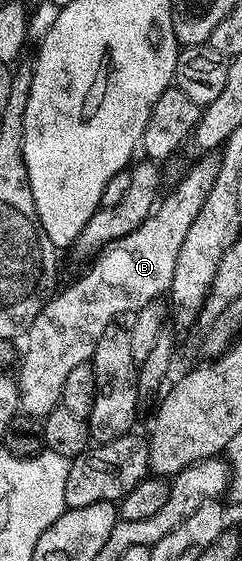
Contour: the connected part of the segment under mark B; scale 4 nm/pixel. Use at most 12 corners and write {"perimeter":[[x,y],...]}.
{"perimeter":[[203,153],[25,332],[19,411],[60,406],[97,337],[170,292],[223,156]]}

